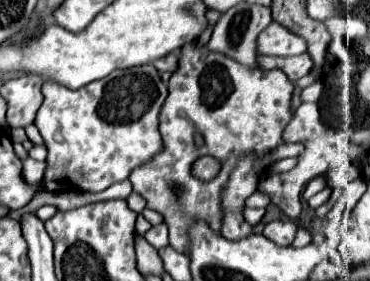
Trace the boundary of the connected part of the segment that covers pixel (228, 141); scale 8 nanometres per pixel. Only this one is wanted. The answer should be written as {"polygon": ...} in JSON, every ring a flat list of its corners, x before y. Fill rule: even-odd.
{"polygon":[[195,39,195,41,185,43,181,47,179,65,177,65,175,73,171,75,167,89,169,89,169,95,167,95,163,109,161,109,161,115,159,115,159,133,163,137,163,149,159,151,159,155,151,157,149,163,135,167,135,171,131,171,131,175,129,175,129,181,133,185,133,191,139,193,147,201,147,207,155,209,157,213,163,215,165,223,169,225,171,247,175,251,185,253,187,251,187,227,193,219,207,221,209,227,219,233,219,227,221,227,221,199,219,199,221,189,225,187,229,173,233,171,239,155,247,153,247,151,263,155,263,153,267,153,267,151,271,151,283,143,283,137,281,137,283,129,291,121,289,107,291,107,293,85,285,77,285,73,279,69,263,71,257,65,247,67,247,65,243,65,243,63,239,63,239,61,235,61,223,53,207,49,207,45,199,45,199,39],[205,155,215,157,221,163,219,173,211,181,201,181,191,173,193,163],[173,181,181,185,181,189,183,189,181,197,173,197,173,191,169,187]]}

